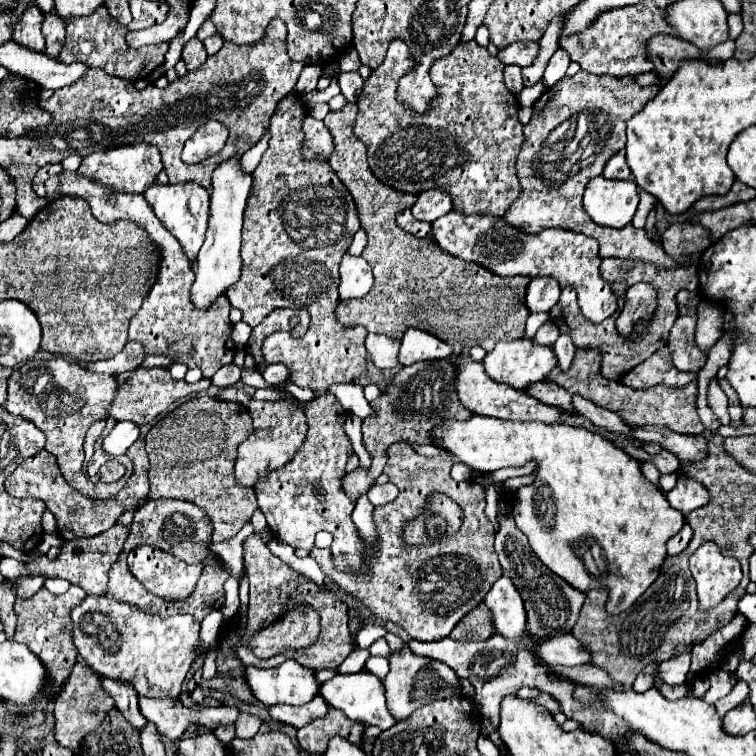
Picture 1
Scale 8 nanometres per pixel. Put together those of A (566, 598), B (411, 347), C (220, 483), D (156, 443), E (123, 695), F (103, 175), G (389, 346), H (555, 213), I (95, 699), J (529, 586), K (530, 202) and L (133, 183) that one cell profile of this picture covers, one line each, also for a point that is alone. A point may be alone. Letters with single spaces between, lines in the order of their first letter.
A J
B
C D
E
F L
G
H K
I

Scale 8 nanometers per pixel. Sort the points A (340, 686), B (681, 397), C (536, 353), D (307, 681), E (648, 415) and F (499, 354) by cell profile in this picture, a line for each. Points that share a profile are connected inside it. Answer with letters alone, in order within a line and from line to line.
A
B E
C F
D

